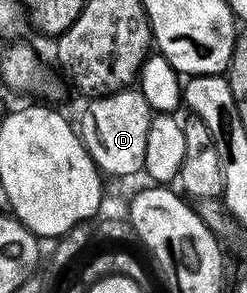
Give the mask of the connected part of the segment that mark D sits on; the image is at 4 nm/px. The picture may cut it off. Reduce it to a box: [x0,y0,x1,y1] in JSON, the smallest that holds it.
[78,88,154,177]

